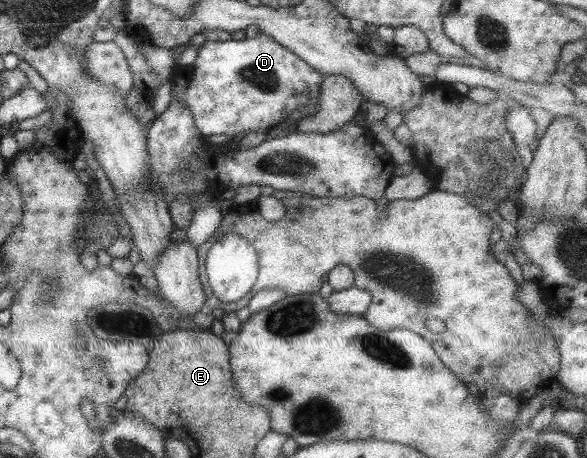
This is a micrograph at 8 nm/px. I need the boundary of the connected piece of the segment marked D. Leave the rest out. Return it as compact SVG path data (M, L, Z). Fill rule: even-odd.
M259 33L253 38L241 40L211 41L206 39L198 48L197 57L193 65L193 74L189 77L189 84L179 85L179 77L171 77L170 85L173 96L177 96L186 103L194 117L198 131L207 136L228 135L233 141L238 139L239 133L265 133L277 125L285 123L293 116L297 121L305 117L312 117L318 110L320 87L324 76L309 64L297 59L297 55L285 51L285 47L273 41L265 34Z

